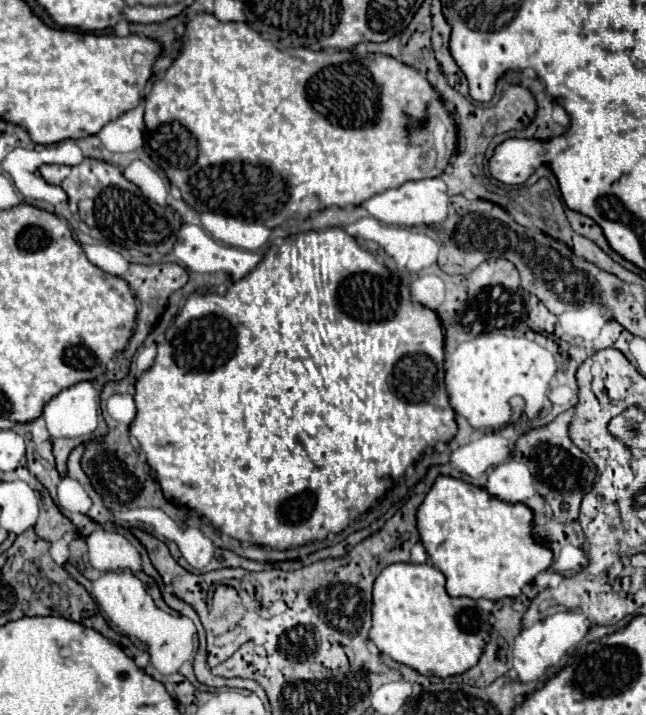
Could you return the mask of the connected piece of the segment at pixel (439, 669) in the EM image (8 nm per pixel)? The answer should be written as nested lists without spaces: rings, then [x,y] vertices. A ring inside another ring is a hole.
[[[408,562],[384,568],[374,582],[372,596],[374,604],[372,604],[370,640],[380,648],[382,654],[418,670],[424,676],[446,678],[462,674],[468,668],[472,668],[472,664],[476,664],[480,652],[484,652],[484,644],[488,644],[488,632],[492,630],[494,624],[492,614],[484,612],[472,598],[452,598],[446,592],[446,576],[432,564]]]

